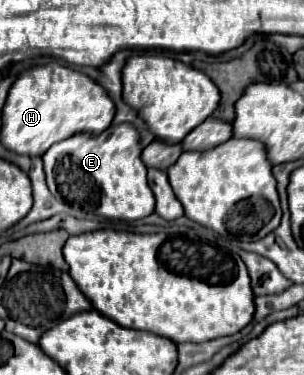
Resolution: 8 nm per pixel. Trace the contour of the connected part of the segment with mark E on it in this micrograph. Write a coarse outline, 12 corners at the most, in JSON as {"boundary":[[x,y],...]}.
{"boundary":[[132,124],[78,132],[44,156],[78,218],[138,220],[154,194]]}

